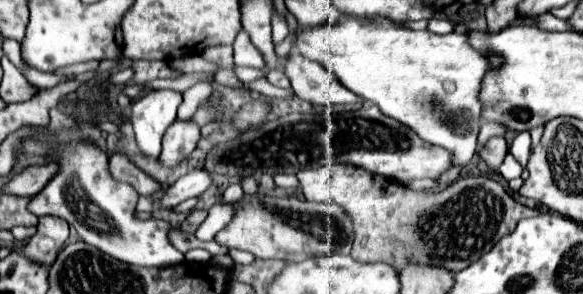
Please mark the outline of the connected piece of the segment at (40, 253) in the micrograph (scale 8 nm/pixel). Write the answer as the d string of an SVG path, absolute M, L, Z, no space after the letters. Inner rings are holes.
M45 216L39 218L35 236L31 236L19 252L41 266L51 266L57 260L57 254L63 248L67 236L69 236L69 226L65 220Z

